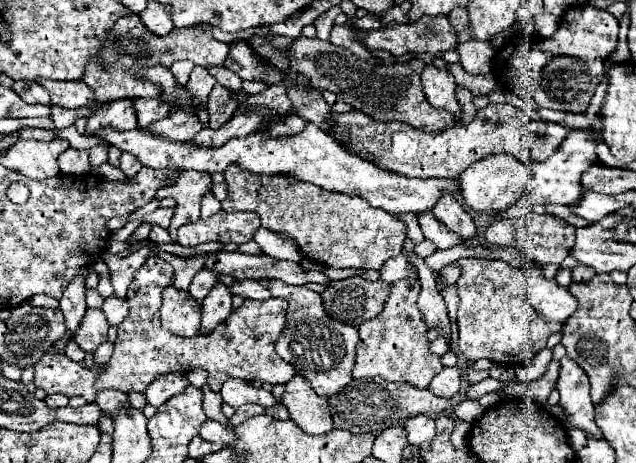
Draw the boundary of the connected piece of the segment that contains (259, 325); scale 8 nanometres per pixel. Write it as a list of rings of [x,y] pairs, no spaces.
[[[147,259],[145,265],[135,273],[135,279],[127,291],[129,315],[117,327],[115,353],[107,363],[107,369],[101,373],[89,371],[85,365],[69,361],[65,355],[55,359],[55,355],[45,353],[43,359],[35,365],[35,387],[43,389],[47,395],[63,393],[67,397],[79,395],[89,403],[95,401],[97,391],[103,389],[119,389],[123,393],[139,391],[143,393],[147,385],[151,385],[163,373],[185,373],[195,367],[203,367],[209,373],[209,387],[213,391],[221,391],[221,385],[227,379],[239,377],[245,381],[267,381],[271,385],[287,383],[295,377],[295,367],[287,365],[275,353],[275,339],[279,339],[285,327],[285,299],[267,299],[267,301],[251,301],[235,309],[211,335],[195,335],[195,337],[179,337],[167,333],[159,321],[161,293],[171,285],[171,265],[163,259]]]

